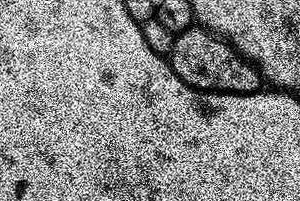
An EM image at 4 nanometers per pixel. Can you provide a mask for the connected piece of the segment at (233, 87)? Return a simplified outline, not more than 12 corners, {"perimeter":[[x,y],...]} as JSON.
{"perimeter":[[209,29],[176,34],[172,70],[205,93],[254,93],[262,78]]}

